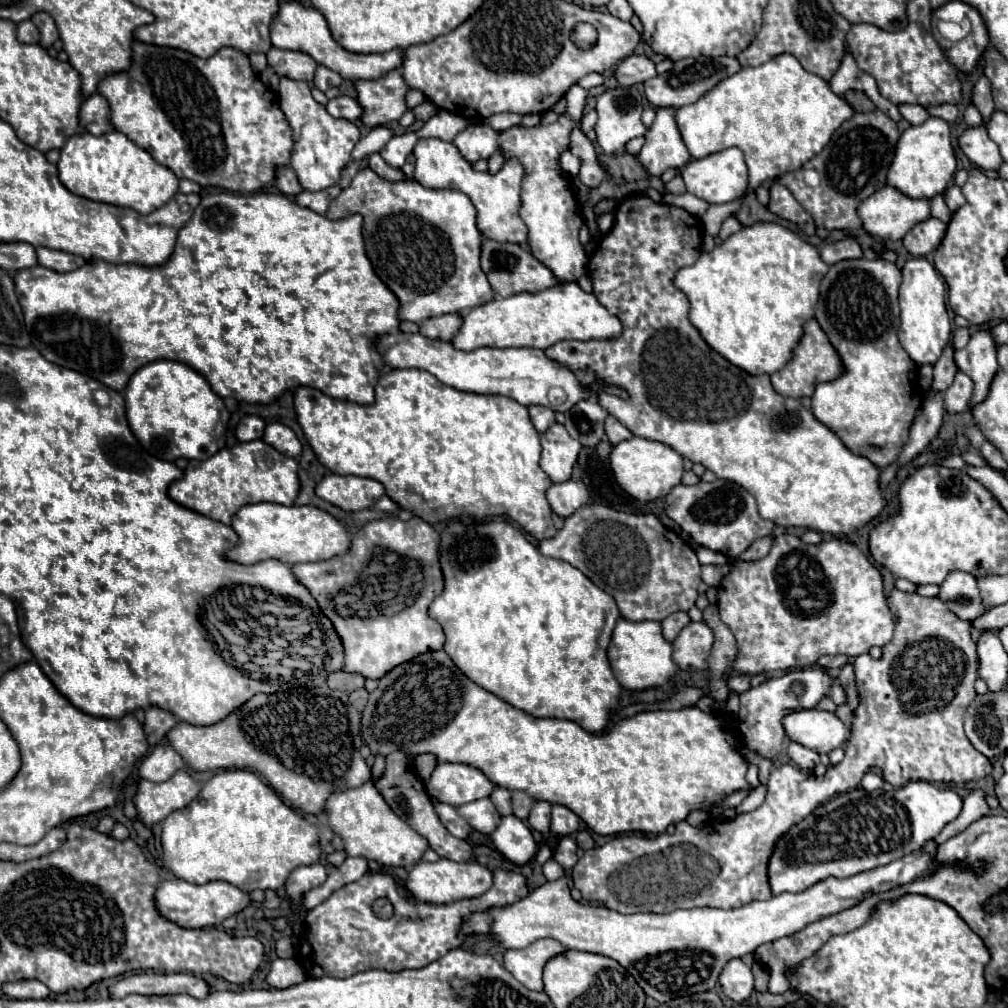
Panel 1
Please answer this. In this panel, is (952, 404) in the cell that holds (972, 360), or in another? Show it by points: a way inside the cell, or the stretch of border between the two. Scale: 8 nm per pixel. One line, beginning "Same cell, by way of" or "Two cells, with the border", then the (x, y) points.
Two cells, with the border (958, 370), (961, 370), (963, 371), (963, 373), (966, 373), (973, 380), (974, 391), (973, 396), (971, 397), (971, 402), (969, 403), (970, 406)

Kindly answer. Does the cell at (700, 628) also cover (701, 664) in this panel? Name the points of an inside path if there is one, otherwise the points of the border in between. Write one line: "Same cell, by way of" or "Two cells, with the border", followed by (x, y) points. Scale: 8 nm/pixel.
Same cell, by way of (707, 638)

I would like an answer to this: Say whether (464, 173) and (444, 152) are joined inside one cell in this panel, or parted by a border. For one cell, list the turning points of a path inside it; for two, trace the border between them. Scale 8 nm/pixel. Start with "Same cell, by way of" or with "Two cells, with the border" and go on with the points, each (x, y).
Same cell, by way of (449, 167)

